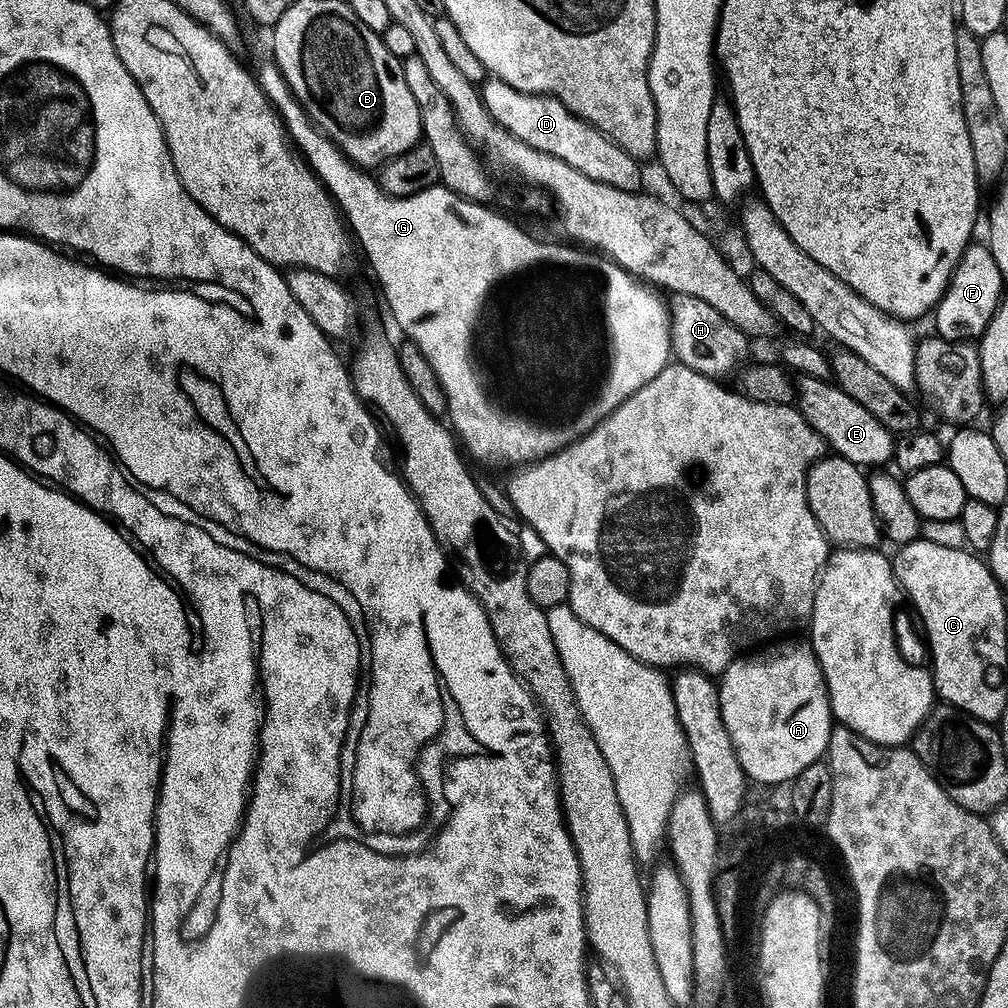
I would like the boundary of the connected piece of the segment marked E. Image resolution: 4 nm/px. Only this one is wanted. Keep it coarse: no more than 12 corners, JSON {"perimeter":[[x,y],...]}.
{"perimeter":[[797,375],[794,400],[835,455],[892,460],[894,433],[839,384]]}

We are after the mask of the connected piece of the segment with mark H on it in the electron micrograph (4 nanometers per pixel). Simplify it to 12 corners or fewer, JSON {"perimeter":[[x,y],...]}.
{"perimeter":[[667,301],[671,355],[703,376],[735,373],[749,337],[710,302]]}

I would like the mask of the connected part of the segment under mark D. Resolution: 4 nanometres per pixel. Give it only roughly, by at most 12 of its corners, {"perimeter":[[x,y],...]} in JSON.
{"perimeter":[[495,78],[479,95],[514,138],[618,190],[638,160],[560,100]]}

